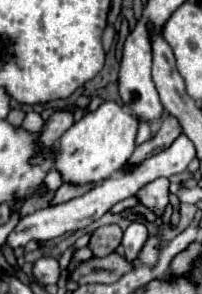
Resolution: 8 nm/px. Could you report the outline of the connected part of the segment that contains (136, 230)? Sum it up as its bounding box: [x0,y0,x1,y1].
[122,221,148,261]

